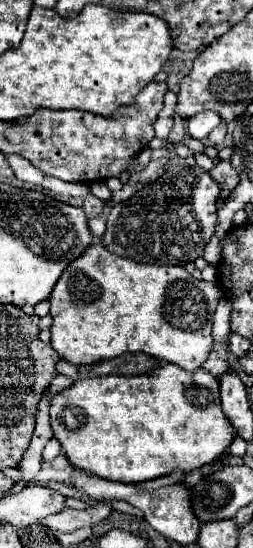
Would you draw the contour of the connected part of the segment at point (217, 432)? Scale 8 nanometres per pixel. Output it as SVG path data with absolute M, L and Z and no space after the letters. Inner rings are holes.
M160 363L150 375L86 377L56 393L50 405L50 425L70 465L96 477L122 483L150 481L174 469L192 471L226 453L234 427L220 407L220 381L206 369L186 371L174 363Z

